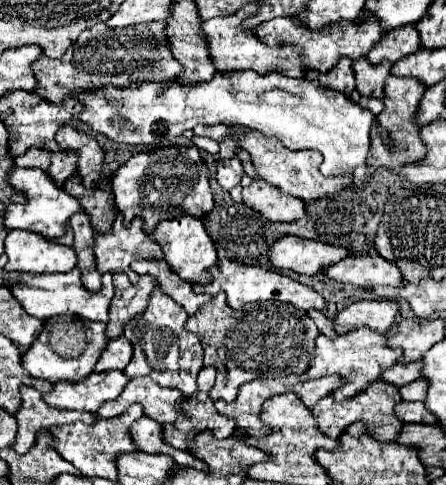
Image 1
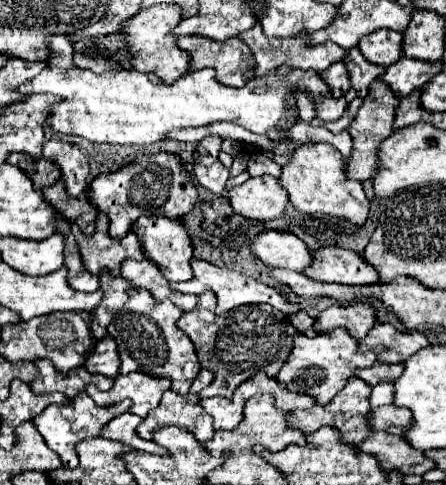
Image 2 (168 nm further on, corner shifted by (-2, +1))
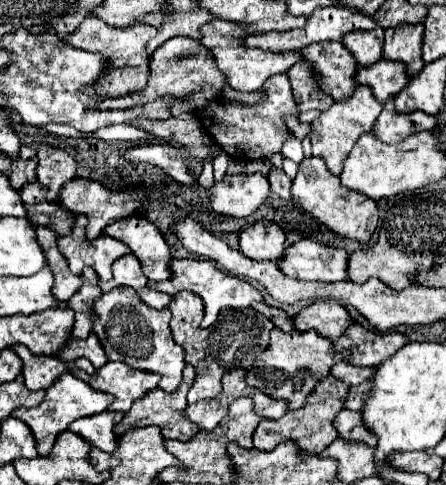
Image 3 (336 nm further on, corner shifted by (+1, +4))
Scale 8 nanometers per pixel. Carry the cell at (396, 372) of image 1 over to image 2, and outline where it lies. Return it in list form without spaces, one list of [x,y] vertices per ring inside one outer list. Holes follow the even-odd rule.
[[[374,363],[368,369],[356,369],[354,377],[362,379],[368,385],[376,385],[376,383],[384,383],[384,381],[396,381],[400,377],[400,371],[402,371],[402,363],[400,365]]]

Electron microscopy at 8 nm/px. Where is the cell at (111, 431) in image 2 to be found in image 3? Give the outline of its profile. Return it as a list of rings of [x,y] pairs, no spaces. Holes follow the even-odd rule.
[[[105,410],[101,414],[75,420],[69,426],[69,430],[83,436],[95,448],[101,448],[103,452],[113,452],[117,448],[117,436],[115,436],[113,428],[117,422],[121,422],[121,418],[123,418],[121,412]]]

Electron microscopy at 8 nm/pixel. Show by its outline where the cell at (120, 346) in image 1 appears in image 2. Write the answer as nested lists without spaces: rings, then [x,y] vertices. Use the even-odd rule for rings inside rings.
[[[104,335],[90,351],[88,359],[84,361],[84,367],[90,373],[100,373],[104,377],[116,377],[118,375],[120,359],[116,355],[116,343],[112,343],[110,335]]]

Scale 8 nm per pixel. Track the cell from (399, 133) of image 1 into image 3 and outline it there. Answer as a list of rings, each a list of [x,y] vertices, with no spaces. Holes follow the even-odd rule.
[[[357,86],[355,94],[347,102],[335,102],[329,110],[321,112],[321,116],[311,122],[309,138],[313,144],[313,156],[321,156],[327,162],[327,168],[331,170],[331,174],[339,176],[345,156],[349,156],[353,144],[359,140],[361,134],[373,130],[373,124],[381,114],[381,108],[383,104],[373,100],[373,92],[369,92],[369,88]]]

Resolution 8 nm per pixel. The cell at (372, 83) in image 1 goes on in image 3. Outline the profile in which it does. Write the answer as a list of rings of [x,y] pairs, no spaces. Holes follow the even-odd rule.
[[[321,42],[311,44],[301,50],[303,58],[313,66],[319,86],[335,100],[347,100],[357,84],[353,84],[353,72],[359,64],[353,60],[351,52],[341,42]]]

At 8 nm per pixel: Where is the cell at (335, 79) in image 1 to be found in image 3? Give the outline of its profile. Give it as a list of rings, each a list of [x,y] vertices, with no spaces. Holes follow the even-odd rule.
[[[305,62],[289,68],[287,76],[291,80],[293,98],[297,100],[297,106],[301,112],[307,112],[313,108],[317,108],[317,110],[331,108],[333,98],[329,94],[321,92],[321,88],[317,88],[317,80],[313,80],[313,70]]]

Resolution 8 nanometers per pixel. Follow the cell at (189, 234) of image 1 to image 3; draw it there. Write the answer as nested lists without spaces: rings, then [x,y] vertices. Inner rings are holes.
[[[129,216],[121,218],[105,228],[107,236],[113,236],[125,242],[131,252],[139,258],[141,270],[149,280],[169,280],[173,272],[169,272],[171,248],[157,230],[155,224],[149,224],[145,216]]]

